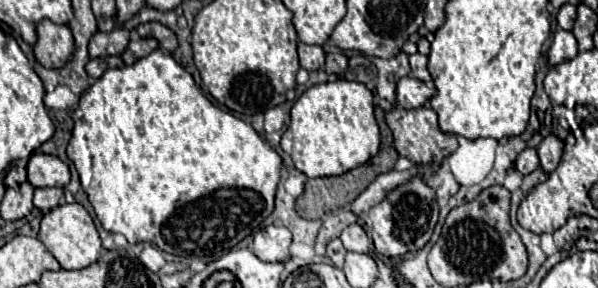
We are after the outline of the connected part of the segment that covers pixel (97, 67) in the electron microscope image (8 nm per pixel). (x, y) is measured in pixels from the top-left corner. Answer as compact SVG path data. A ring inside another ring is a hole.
M92 58L92 60L86 64L86 72L88 72L88 76L90 76L92 80L100 78L100 76L104 74L104 70L106 70L106 62L104 62L102 58Z

